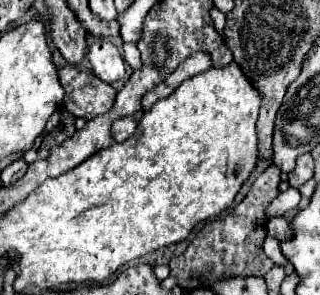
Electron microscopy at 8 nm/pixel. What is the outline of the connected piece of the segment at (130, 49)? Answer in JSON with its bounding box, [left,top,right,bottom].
[122,43,142,69]

